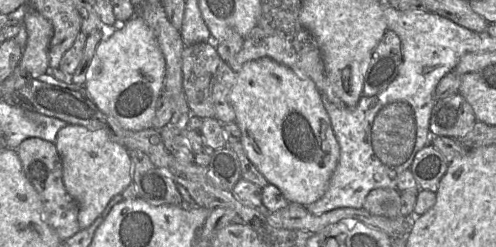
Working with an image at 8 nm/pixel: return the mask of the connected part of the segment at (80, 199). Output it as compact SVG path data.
M74 124L59 130L56 148L63 166L64 186L78 205L81 229L86 229L102 214L110 200L133 182L131 158L128 150L114 142L104 130L89 130Z

